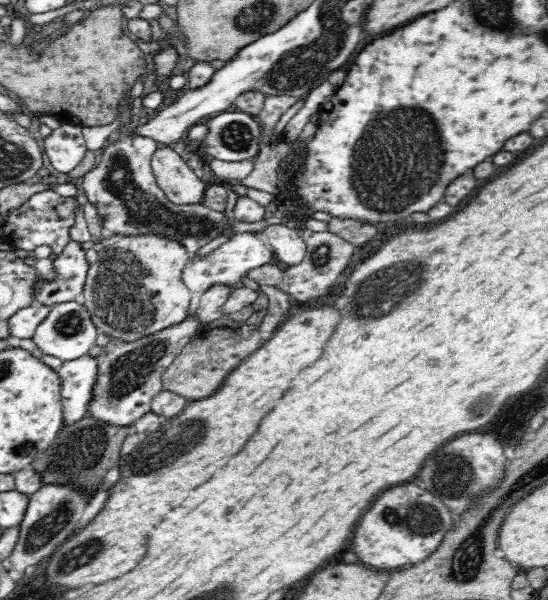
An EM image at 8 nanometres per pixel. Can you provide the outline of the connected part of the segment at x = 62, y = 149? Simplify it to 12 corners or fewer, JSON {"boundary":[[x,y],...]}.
{"boundary":[[62,124],[44,137],[57,172],[68,174],[87,151],[82,127]]}

